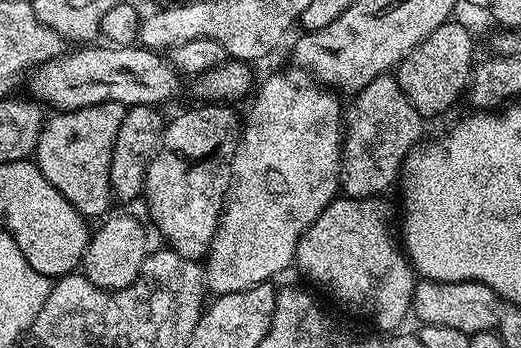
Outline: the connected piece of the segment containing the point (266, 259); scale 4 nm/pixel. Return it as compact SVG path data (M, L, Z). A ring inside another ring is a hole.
M291 67L288 73L275 73L262 85L263 82L250 102L251 110L239 134L239 145L231 160L231 188L205 256L205 285L215 295L245 291L290 270L301 235L341 189L345 109L342 104L339 106L335 98L338 96L299 67Z

